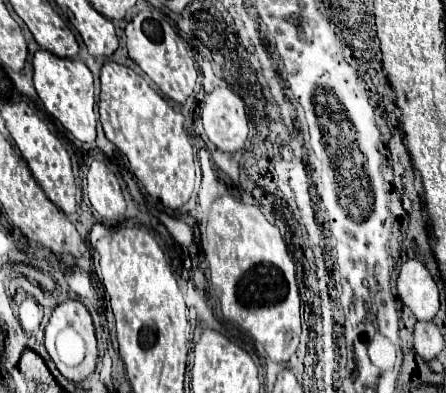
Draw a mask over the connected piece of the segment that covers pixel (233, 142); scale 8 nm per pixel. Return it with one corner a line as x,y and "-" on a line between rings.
213,88
201,104
201,120
207,138
221,152
237,152
245,146
249,118
243,100
229,88

